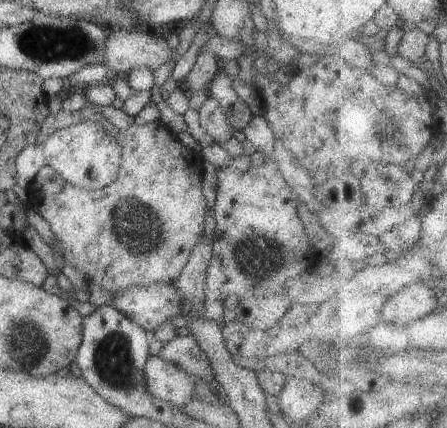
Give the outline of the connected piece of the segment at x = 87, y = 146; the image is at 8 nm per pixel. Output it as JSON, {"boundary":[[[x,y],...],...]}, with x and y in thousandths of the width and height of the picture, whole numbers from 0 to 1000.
{"boundary":[[[195,278],[130,301],[92,334],[56,341],[36,371],[36,442],[60,442],[87,397],[105,386],[159,432],[188,444],[228,444],[248,432],[271,395],[273,343],[226,292]]]}

